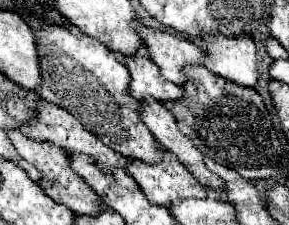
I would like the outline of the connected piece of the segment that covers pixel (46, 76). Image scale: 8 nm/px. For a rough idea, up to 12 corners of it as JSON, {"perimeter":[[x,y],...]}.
{"perimeter":[[35,30],[41,98],[159,162],[129,72],[91,36]]}

